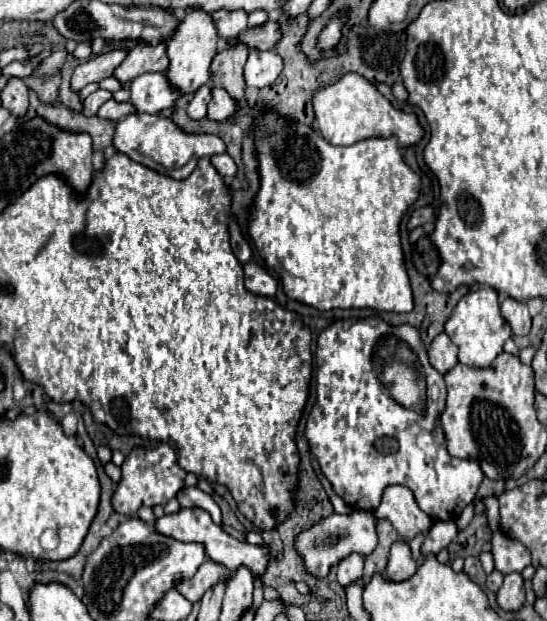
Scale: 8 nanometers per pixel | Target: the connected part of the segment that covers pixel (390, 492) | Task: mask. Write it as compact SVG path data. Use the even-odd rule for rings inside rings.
M389 485L389 489L385 489L373 515L377 519L391 521L391 525L405 541L411 541L417 533L429 531L431 527L431 519L417 507L413 493L401 485Z

